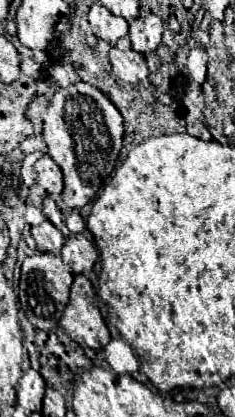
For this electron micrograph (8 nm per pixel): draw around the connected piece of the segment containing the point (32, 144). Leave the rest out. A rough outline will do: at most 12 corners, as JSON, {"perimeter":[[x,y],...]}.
{"perimeter":[[32,135],[18,147],[22,153],[46,153],[42,137]]}

